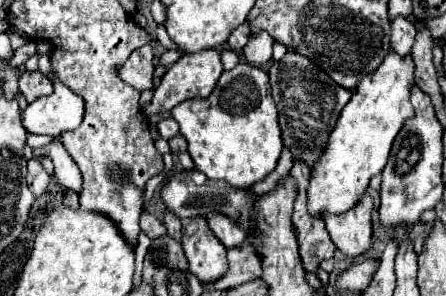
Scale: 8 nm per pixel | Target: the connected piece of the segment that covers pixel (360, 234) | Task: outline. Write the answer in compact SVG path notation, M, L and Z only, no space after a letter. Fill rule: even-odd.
M363 194L363 198L349 212L323 214L331 240L345 256L359 256L371 246L371 210L373 200L369 194Z

